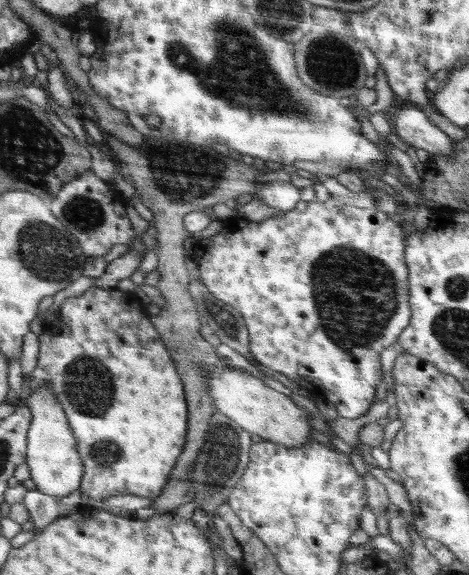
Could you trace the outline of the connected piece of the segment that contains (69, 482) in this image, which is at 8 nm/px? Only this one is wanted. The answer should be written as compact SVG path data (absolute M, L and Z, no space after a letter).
M39 385L29 394L29 410L33 415L30 425L30 437L27 444L27 464L30 478L35 482L39 491L49 496L67 496L80 488L85 462L78 452L78 440L73 435L71 425L67 422L67 415L63 405L59 403L53 389L49 385Z

